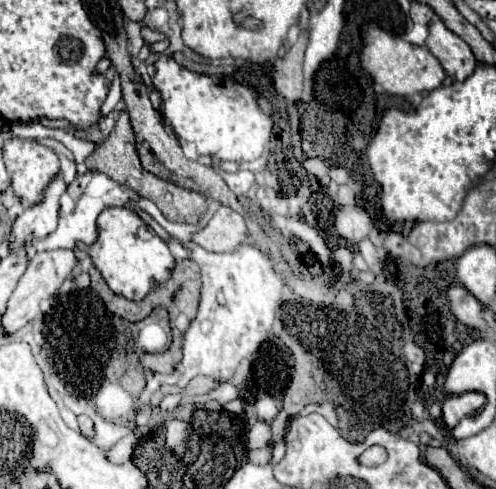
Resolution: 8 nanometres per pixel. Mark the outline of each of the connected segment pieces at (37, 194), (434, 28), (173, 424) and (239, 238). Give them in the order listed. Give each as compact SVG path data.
M18 142L18 154L4 154L14 194L34 206L42 202L44 190L60 172L60 160L54 150L40 142Z
M434 18L428 24L428 30L430 36L426 40L426 48L440 60L448 76L466 80L476 70L476 58L472 56L468 44L460 40L460 36L452 34L440 18Z
M172 419L165 423L165 429L165 442L168 450L172 450L176 458L182 458L186 452L186 440L190 436L188 424L182 420Z
M220 206L210 222L192 234L192 242L208 252L230 252L246 240L244 218L228 206Z

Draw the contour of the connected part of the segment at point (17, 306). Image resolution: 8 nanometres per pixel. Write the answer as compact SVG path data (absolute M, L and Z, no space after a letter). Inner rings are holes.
M62 248L62 250L50 250L50 252L38 252L24 276L20 278L18 282L18 288L14 290L14 294L10 296L8 300L8 306L6 306L6 312L2 314L2 328L4 328L4 334L10 336L14 332L18 332L20 328L24 328L30 320L34 320L38 314L40 314L40 302L54 296L58 292L58 288L62 286L62 282L72 274L72 270L76 268L78 264L78 256L74 250L70 248Z

